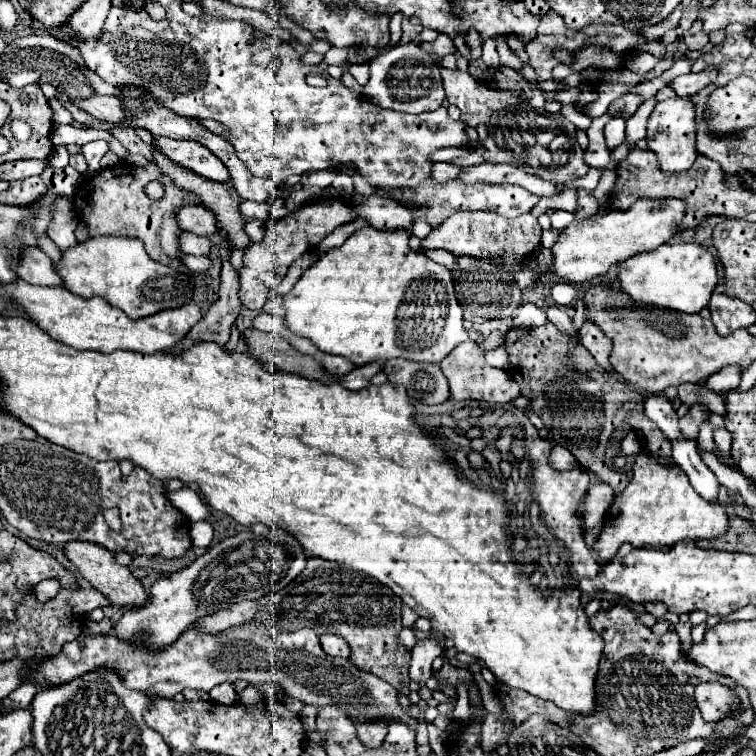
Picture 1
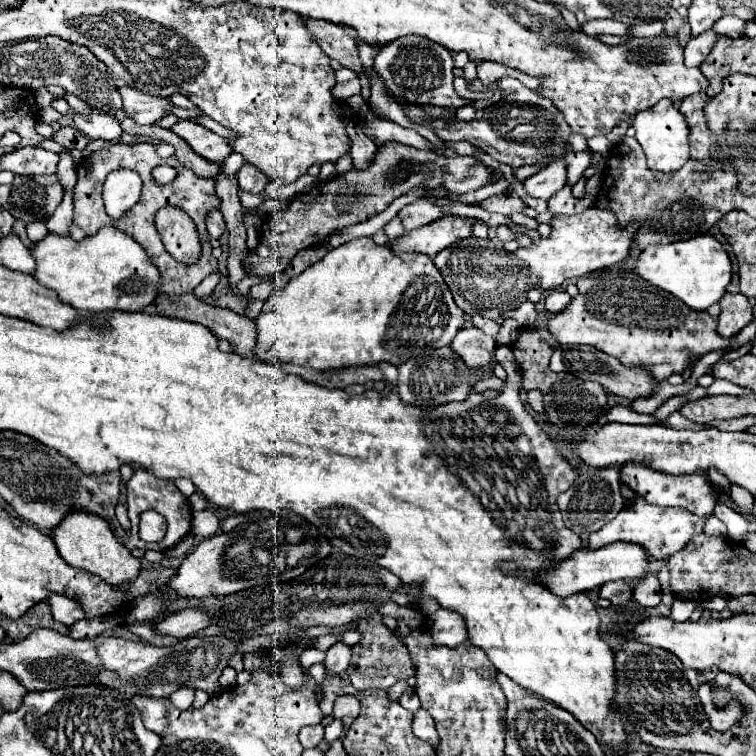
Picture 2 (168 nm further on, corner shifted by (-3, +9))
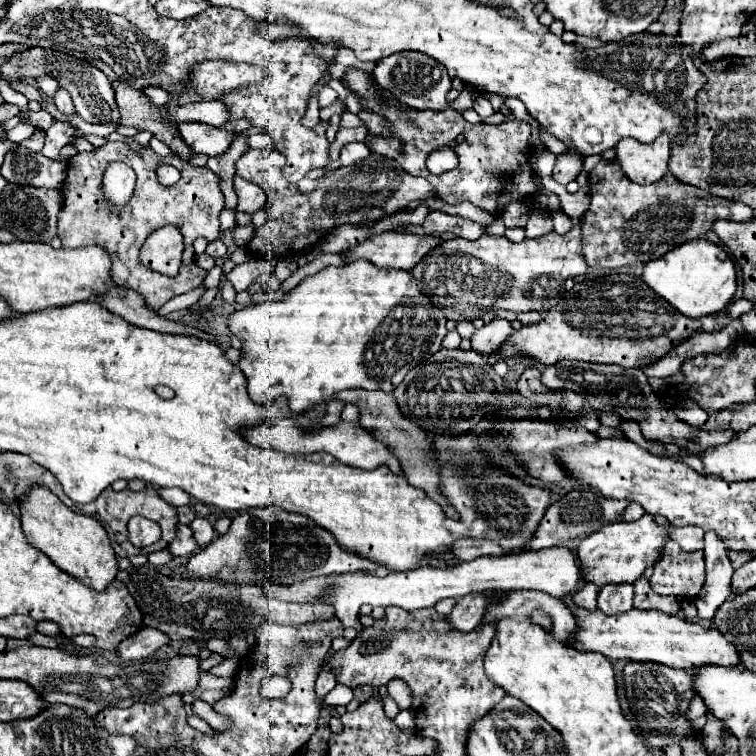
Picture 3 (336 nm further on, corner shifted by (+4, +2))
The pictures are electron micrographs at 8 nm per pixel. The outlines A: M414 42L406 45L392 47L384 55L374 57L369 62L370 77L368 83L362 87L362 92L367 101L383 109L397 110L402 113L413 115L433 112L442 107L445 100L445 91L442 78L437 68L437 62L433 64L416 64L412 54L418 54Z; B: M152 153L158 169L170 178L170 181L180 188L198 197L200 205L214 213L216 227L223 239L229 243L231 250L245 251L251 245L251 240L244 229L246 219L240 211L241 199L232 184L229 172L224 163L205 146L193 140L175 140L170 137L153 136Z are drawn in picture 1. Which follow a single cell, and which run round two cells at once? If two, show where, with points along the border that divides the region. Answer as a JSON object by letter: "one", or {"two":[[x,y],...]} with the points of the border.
{"A":"one","B":{"two":[[152,146],[171,161],[197,173],[201,177],[211,181],[230,181]]}}

